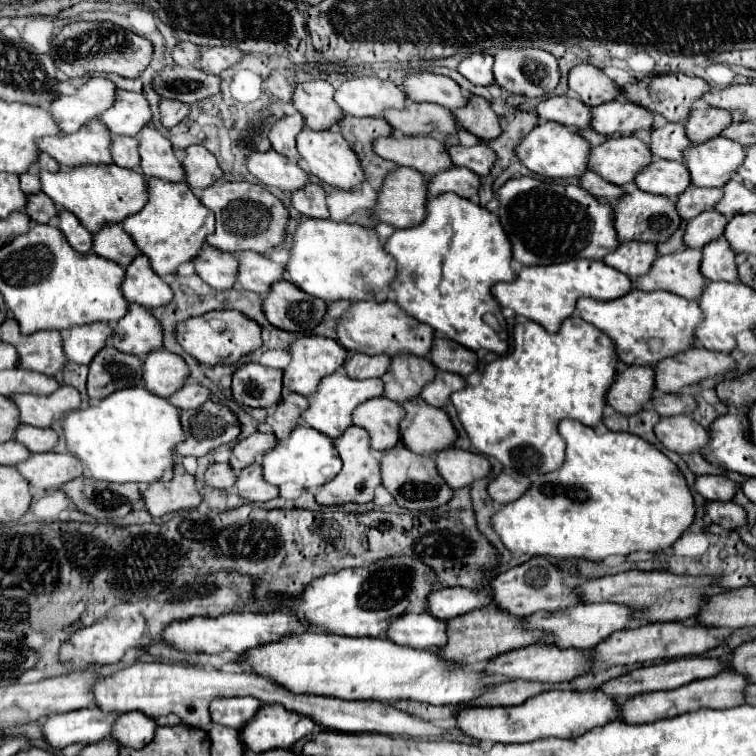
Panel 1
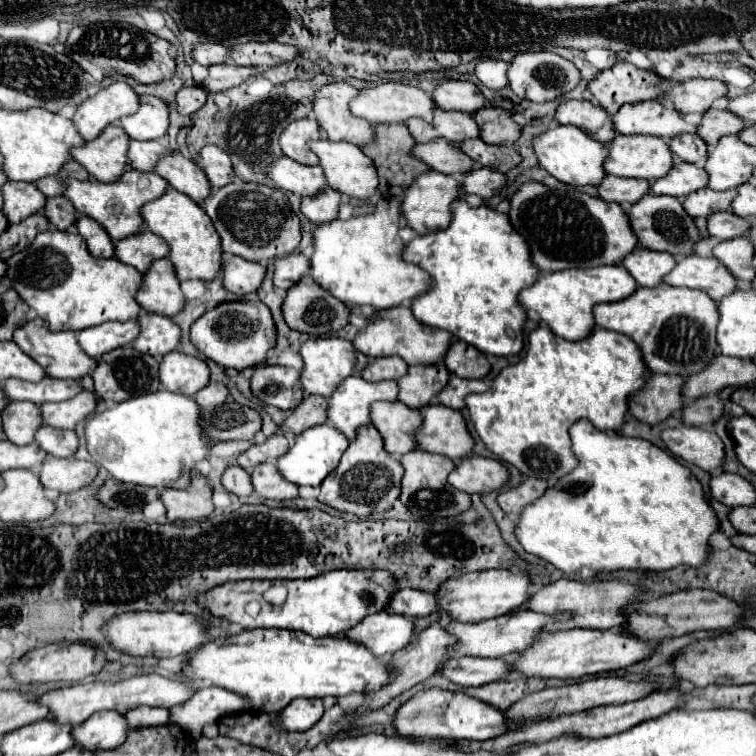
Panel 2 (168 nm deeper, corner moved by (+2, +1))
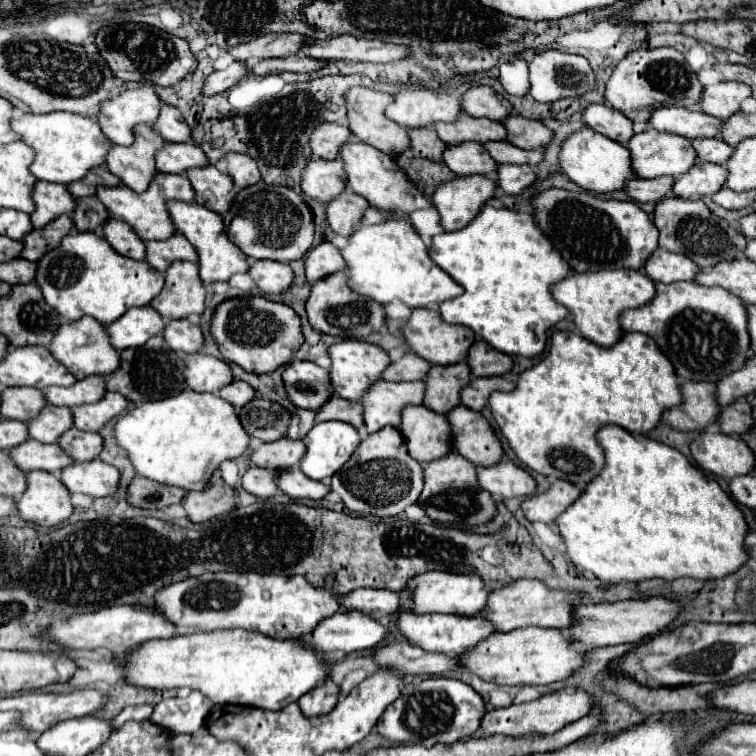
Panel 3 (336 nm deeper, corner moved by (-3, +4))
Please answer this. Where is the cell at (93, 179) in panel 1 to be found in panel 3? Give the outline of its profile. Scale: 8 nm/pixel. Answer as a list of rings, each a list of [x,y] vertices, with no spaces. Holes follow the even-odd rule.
[[[156,173],[144,193],[134,193],[132,189],[128,189],[124,185],[116,185],[116,187],[96,189],[96,197],[102,201],[102,205],[108,209],[108,213],[112,217],[128,223],[142,241],[148,241],[148,239],[166,239],[174,233],[174,225],[168,217],[168,211],[166,211],[164,203],[168,199],[178,199],[178,201],[192,203],[194,201],[194,189],[184,175]]]

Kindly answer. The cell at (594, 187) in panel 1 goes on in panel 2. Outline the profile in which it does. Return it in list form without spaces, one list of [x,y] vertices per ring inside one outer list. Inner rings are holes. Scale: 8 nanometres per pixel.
[[[605,176],[599,186],[599,198],[617,202],[621,206],[633,206],[647,194],[649,194],[649,180]]]

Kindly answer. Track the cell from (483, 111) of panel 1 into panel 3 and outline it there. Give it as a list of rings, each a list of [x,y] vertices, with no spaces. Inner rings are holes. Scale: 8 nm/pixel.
[[[512,113],[510,117],[504,117],[500,123],[508,131],[506,141],[520,149],[544,147],[552,139],[552,131],[534,119],[526,119],[526,117]]]

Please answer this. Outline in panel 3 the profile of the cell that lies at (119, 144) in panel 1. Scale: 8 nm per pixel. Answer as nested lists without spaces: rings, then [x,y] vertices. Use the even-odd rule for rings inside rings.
[[[166,143],[156,153],[156,169],[162,173],[184,173],[186,169],[208,165],[206,155],[192,143]]]

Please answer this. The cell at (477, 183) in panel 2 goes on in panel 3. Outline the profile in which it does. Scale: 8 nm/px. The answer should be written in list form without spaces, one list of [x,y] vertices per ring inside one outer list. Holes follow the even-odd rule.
[[[498,165],[496,185],[504,195],[518,195],[536,179],[536,173],[530,165]]]

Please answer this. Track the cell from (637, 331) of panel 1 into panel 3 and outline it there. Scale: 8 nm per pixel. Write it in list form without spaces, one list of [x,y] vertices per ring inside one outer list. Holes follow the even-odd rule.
[[[678,281],[670,285],[656,283],[654,299],[642,307],[626,309],[620,315],[620,325],[624,331],[640,331],[652,337],[674,365],[680,381],[716,383],[724,375],[740,369],[750,357],[744,303],[722,287],[702,287],[692,281]]]

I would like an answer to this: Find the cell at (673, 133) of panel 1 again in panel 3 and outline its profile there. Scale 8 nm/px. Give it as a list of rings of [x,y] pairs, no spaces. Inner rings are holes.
[[[708,137],[708,139],[692,139],[690,141],[698,153],[698,159],[702,161],[710,161],[710,163],[726,163],[726,159],[732,155],[732,147],[726,145],[722,139],[718,137]]]

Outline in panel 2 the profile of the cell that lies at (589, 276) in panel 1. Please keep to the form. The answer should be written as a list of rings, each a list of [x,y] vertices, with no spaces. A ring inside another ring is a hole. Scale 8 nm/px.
[[[597,266],[597,268],[571,268],[561,270],[553,274],[541,274],[539,280],[521,290],[519,302],[537,314],[541,314],[541,320],[547,322],[559,338],[565,340],[583,340],[595,330],[595,318],[593,318],[593,306],[601,302],[619,302],[627,296],[631,296],[637,290],[637,282],[629,272],[625,272],[623,266]]]

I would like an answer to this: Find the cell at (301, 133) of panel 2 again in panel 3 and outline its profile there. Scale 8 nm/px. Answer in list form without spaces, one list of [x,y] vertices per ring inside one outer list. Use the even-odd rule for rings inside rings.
[[[322,123],[322,125],[318,125],[312,131],[310,139],[308,139],[312,155],[320,157],[320,159],[336,159],[340,147],[344,145],[344,141],[350,135],[352,133],[348,131],[348,127],[338,125],[338,123]]]

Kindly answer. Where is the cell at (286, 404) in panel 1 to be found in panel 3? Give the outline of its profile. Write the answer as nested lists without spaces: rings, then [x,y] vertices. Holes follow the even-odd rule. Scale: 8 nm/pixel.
[[[330,397],[318,411],[316,411],[316,423],[322,421],[344,421],[354,427],[362,427],[362,405],[356,401],[344,401],[342,397]]]

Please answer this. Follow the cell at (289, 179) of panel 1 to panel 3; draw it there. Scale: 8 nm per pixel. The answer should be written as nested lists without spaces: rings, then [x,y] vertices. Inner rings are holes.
[[[310,159],[302,171],[300,189],[312,199],[322,203],[332,201],[338,193],[346,187],[346,175],[340,159],[324,161],[324,159]]]

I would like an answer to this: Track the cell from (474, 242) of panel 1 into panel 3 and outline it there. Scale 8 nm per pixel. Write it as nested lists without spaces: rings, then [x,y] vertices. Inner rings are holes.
[[[484,205],[464,229],[436,235],[428,255],[464,287],[462,295],[438,305],[440,317],[446,323],[470,327],[476,337],[506,355],[540,355],[546,345],[546,331],[568,313],[552,299],[550,285],[564,279],[570,267],[560,253],[552,251],[530,213]]]

